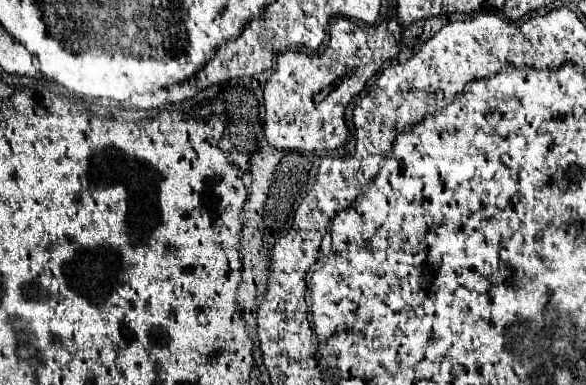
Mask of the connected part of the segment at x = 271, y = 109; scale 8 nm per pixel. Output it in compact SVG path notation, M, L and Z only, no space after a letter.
M337 17L329 29L329 45L325 53L301 55L291 50L281 53L277 57L277 69L263 91L267 141L273 147L297 151L331 151L345 145L349 139L345 107L363 91L365 83L385 61L399 54L396 38L387 35L387 31L387 22L361 27L345 17Z

